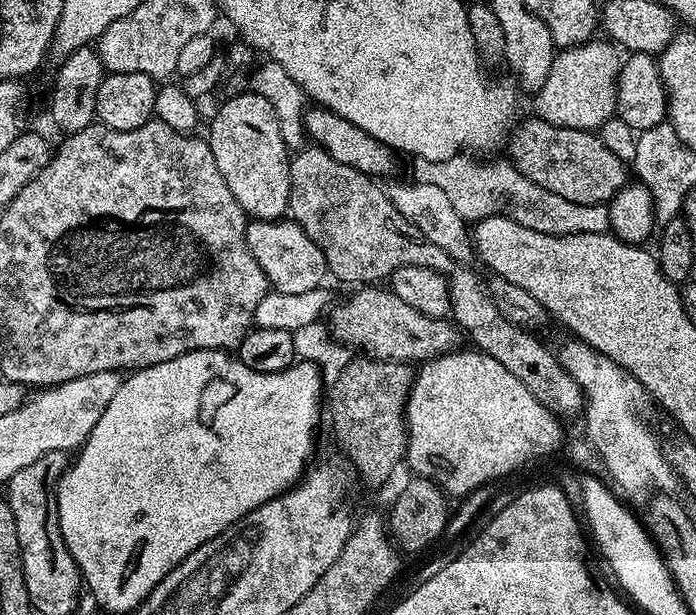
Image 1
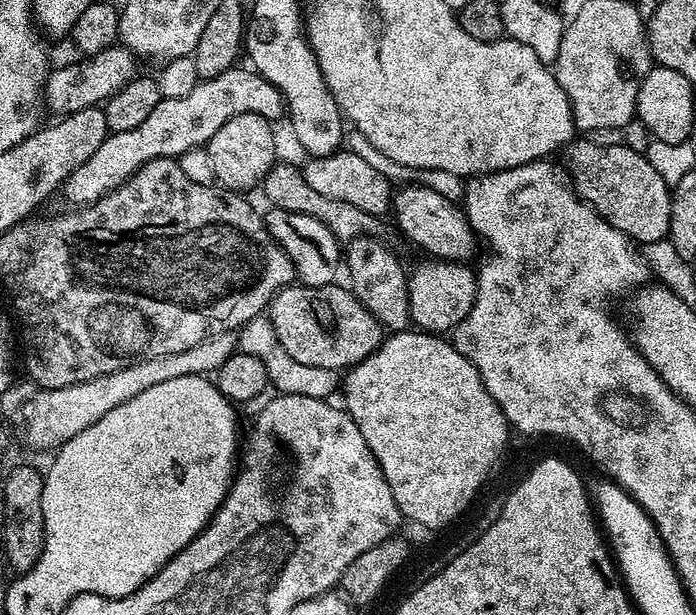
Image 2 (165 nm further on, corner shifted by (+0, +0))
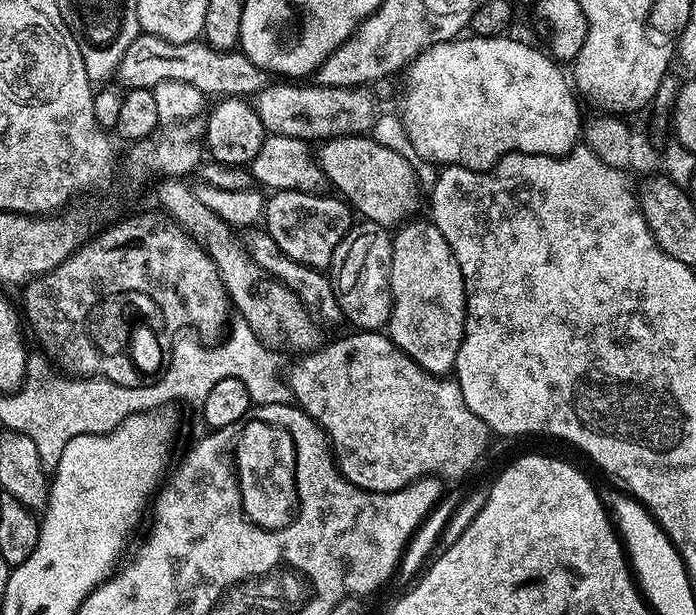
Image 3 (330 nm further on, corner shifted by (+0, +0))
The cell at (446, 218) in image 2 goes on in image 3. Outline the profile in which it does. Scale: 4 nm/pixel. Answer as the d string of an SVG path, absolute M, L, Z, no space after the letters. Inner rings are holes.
M368 134L337 136L321 148L324 149L321 152L319 150L318 161L324 169L327 181L336 186L335 191L359 215L360 212L364 215L361 217L365 221L381 224L383 228L392 230L417 215L415 212L420 208L422 189L406 158L394 154L394 150L386 150L386 146L382 146Z

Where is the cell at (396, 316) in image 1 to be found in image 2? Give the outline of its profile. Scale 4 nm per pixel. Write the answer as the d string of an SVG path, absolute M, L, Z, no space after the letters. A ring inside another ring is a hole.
M296 282L277 292L266 309L272 320L274 333L286 350L297 362L308 366L347 370L362 362L386 339L386 330L362 306L362 302L352 293L351 287L339 288L333 282L317 288L306 288Z

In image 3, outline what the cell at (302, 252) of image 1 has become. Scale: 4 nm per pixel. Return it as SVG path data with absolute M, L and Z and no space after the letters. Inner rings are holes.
M273 191L267 197L262 217L262 224L268 227L265 228L266 235L274 238L276 245L291 260L321 270L327 269L334 254L341 251L348 229L354 223L353 209L343 199L326 195L314 192Z

